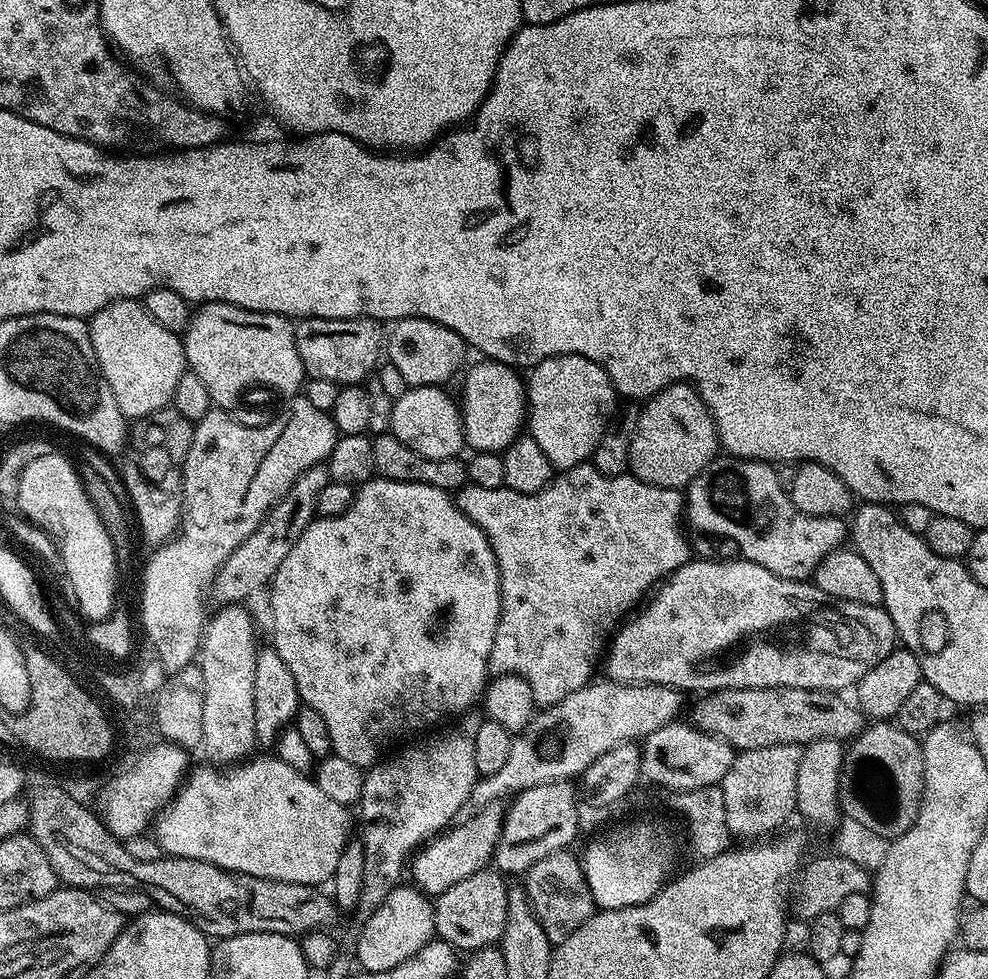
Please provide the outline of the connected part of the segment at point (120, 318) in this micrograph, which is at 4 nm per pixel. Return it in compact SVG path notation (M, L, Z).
M115 300L107 304L101 312L90 317L88 333L94 346L94 354L98 358L100 372L106 378L114 398L118 402L118 410L129 421L135 422L150 418L158 410L169 407L174 398L174 386L178 386L178 378L186 371L184 358L184 342L177 333L166 330L166 326L158 326L154 318L145 310L143 303L136 300Z

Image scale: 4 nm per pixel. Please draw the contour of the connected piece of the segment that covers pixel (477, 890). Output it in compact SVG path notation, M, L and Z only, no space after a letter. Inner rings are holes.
M485 870L462 878L450 890L434 900L434 926L436 936L454 949L467 954L477 948L491 948L499 945L506 930L506 902L508 901L509 881L496 870Z

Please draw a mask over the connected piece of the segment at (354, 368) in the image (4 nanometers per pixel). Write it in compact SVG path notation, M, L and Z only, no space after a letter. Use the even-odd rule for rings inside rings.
M304 318L295 325L298 358L302 358L305 373L311 378L326 378L347 386L363 385L377 371L382 360L386 336L374 320L318 320Z

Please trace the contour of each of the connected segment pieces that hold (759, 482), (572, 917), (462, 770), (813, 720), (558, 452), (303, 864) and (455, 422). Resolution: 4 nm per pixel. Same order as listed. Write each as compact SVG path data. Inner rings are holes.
M721 455L719 458L711 460L705 468L692 481L688 483L686 489L686 520L693 524L700 532L705 532L708 536L725 536L728 540L736 543L736 548L741 557L755 564L760 564L766 570L770 570L774 574L778 574L783 580L803 580L815 577L816 567L822 562L822 558L826 558L826 554L830 554L834 549L841 547L849 539L850 528L847 523L839 516L811 516L810 514L802 514L802 510L798 510L794 506L794 502L789 498L785 485L780 485L780 476L775 472L771 463L763 460L743 460L737 456Z
M572 850L546 854L546 858L534 862L523 880L522 887L528 894L530 906L542 930L546 930L546 938L554 946L570 938L570 934L574 934L574 930L578 930L578 926L585 924L594 914L590 886L586 886L581 857L577 853L575 856Z
M446 730L400 751L397 756L391 756L381 759L365 773L363 792L358 801L362 818L360 839L364 844L366 863L362 870L362 891L356 907L352 910L357 925L364 924L386 900L390 890L399 885L408 855L435 835L439 835L455 819L458 808L465 802L480 776L474 760L473 737L469 733Z
M722 688L718 692L704 694L699 697L700 700L692 708L691 723L697 728L701 728L703 732L711 732L714 736L721 738L728 744L732 745L733 749L745 752L746 750L758 750L766 746L778 746L779 744L799 744L807 746L814 743L815 740L838 740L841 742L851 741L853 738L860 735L866 727L866 716L863 711L851 699L843 700L843 695L840 692L823 692L817 688Z
M547 356L535 365L526 376L526 432L538 442L542 454L551 462L553 469L563 470L591 461L592 451L598 446L612 414L618 407L618 393L610 382L606 370L590 358L581 356Z
M256 754L231 766L207 767L193 767L185 775L184 782L180 785L179 790L176 791L175 796L164 805L162 811L155 817L154 837L167 855L194 858L202 862L210 862L227 872L241 872L254 878L270 878L278 882L294 882L295 884L320 886L323 885L323 880L324 883L331 881L334 870L338 866L338 858L342 858L342 850L348 845L350 839L350 833L348 833L349 809L345 805L334 802L324 791L318 790L316 781L311 775L294 770L294 766L286 766L286 762L279 760L275 754L268 754L268 756Z
M418 386L417 388L407 387L405 393L392 402L392 427L391 435L398 438L414 454L422 454L422 458L450 458L451 456L460 456L466 448L464 438L464 418L460 415L460 405L454 399L444 393L445 389L440 386Z

